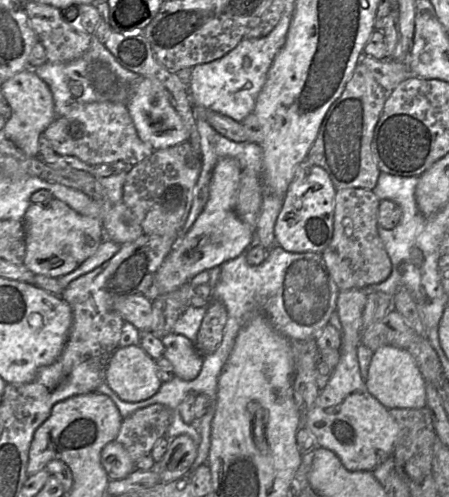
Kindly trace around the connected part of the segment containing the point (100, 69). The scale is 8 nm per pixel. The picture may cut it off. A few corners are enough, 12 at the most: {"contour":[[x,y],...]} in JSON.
{"contour":[[93,34],[67,63],[32,69],[57,116],[91,102],[127,104],[139,75]]}

